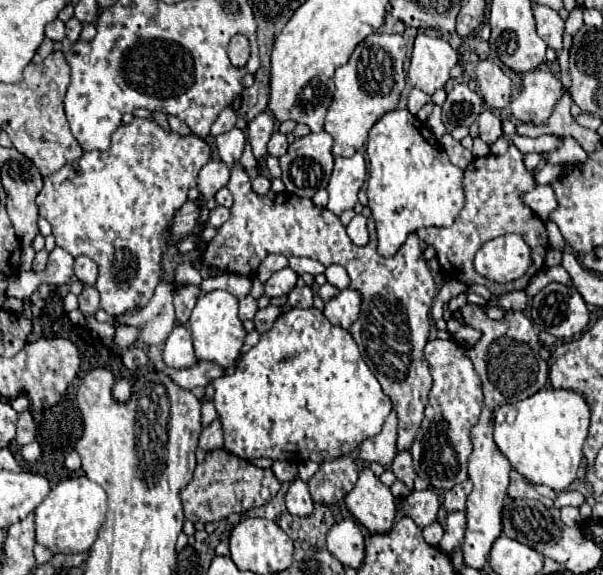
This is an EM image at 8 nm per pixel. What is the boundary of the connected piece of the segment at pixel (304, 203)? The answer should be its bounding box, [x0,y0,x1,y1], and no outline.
[201,128,437,450]

